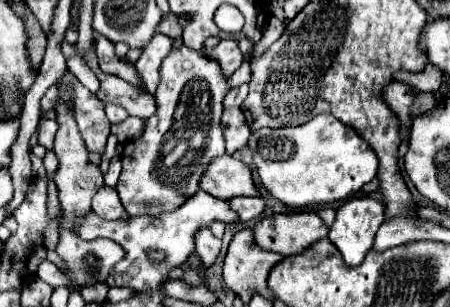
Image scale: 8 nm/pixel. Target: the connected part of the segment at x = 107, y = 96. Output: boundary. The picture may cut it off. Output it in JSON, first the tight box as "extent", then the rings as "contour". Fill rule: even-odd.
{"extent":[82,42,156,118],"contour":[[[94,42],[88,50],[86,56],[82,56],[82,60],[94,70],[94,74],[100,80],[100,90],[98,90],[98,98],[104,104],[118,104],[124,106],[126,112],[130,116],[140,116],[140,118],[150,118],[156,112],[156,100],[152,98],[152,94],[142,94],[136,86],[124,82],[118,76],[106,74],[100,70],[98,60],[96,60],[96,52],[94,52]]]}

